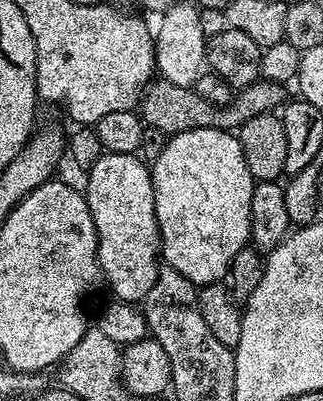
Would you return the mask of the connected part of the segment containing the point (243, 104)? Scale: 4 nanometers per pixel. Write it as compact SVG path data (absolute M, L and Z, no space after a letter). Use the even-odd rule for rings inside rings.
M165 80L151 81L142 91L140 117L146 126L160 131L164 136L192 131L193 128L216 128L217 130L237 131L252 116L260 116L277 111L283 105L283 87L274 82L259 80L246 86L231 97L227 106L211 106L198 94L197 89L189 86L177 86Z

